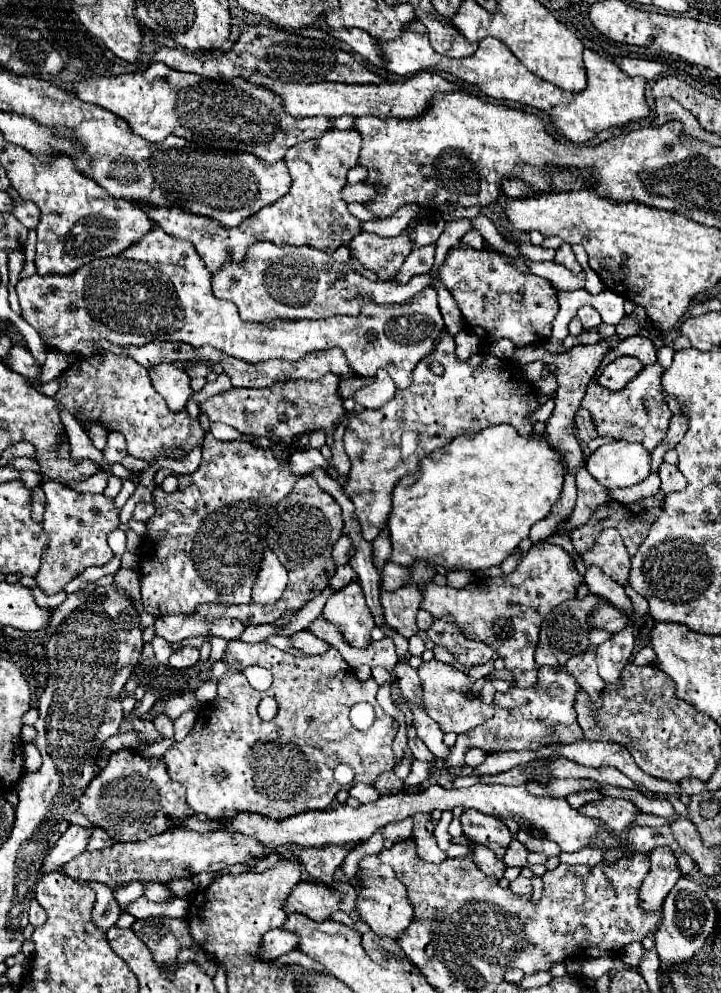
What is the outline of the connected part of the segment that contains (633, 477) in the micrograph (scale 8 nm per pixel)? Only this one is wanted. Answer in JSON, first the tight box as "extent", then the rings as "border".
{"extent":[586,440,650,490],"border":[[[614,440],[588,456],[586,470],[610,490],[628,488],[650,474],[650,454],[642,444]]]}

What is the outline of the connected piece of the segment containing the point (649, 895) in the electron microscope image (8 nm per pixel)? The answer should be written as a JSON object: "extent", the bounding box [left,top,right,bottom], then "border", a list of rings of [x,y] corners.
{"extent":[640,848,682,910],"border":[[[654,848],[650,852],[652,868],[650,874],[644,878],[642,890],[640,890],[640,906],[644,910],[656,910],[662,906],[666,894],[674,888],[676,880],[682,876],[678,870],[676,854],[670,848]]]}

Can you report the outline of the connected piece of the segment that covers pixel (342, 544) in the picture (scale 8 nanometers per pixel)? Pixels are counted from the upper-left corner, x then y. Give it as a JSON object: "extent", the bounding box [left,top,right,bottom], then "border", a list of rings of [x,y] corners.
{"extent":[332,534,356,566],"border":[[[346,534],[340,536],[340,540],[334,544],[334,550],[332,550],[332,560],[334,560],[334,564],[336,564],[336,566],[348,564],[350,558],[352,558],[352,554],[354,554],[354,550],[356,550],[356,546],[352,544],[350,536],[346,536]]]}

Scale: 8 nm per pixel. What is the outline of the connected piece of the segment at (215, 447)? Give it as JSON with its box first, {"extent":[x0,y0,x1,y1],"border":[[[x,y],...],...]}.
{"extent":[140,434,298,618],"border":[[[210,434],[204,436],[204,452],[202,452],[202,462],[198,466],[196,472],[192,474],[174,474],[172,470],[158,470],[156,476],[154,476],[154,482],[156,484],[162,484],[162,480],[166,476],[176,476],[180,486],[176,492],[168,494],[162,490],[162,486],[156,486],[154,488],[154,500],[156,500],[156,506],[158,508],[164,508],[162,514],[154,514],[146,526],[148,526],[148,532],[146,532],[146,538],[142,540],[142,548],[140,548],[140,556],[146,556],[146,558],[140,558],[140,572],[142,572],[142,606],[148,614],[152,614],[154,618],[160,618],[160,616],[170,616],[170,614],[192,614],[196,610],[198,604],[248,604],[252,602],[252,586],[254,586],[254,578],[258,576],[258,566],[262,564],[262,554],[266,552],[268,548],[268,518],[272,514],[276,514],[276,506],[282,498],[286,498],[286,494],[290,494],[290,490],[294,488],[294,482],[298,482],[298,474],[294,474],[290,470],[290,462],[280,462],[272,450],[262,450],[262,448],[256,448],[252,446],[250,442],[244,442],[244,440],[234,440],[234,442],[218,442],[214,440]]]}

